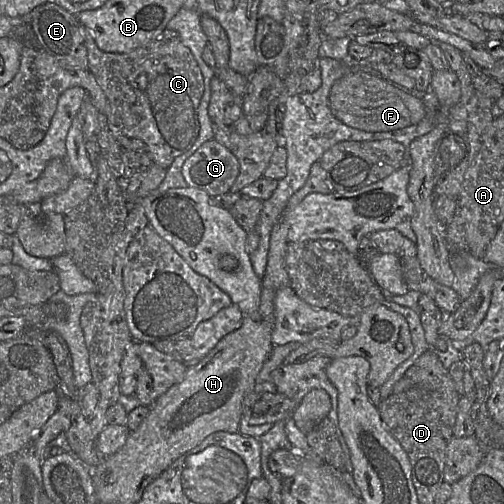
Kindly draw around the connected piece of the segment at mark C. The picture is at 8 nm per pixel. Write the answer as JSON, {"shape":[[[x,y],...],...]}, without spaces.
{"shape":[[[85,26],[83,36],[88,52],[89,71],[109,102],[109,115],[104,117],[107,128],[124,151],[146,152],[154,164],[168,169],[177,157],[192,148],[200,135],[198,107],[204,95],[204,77],[191,50],[182,43],[176,31],[167,28],[159,37],[126,54],[103,52]]]}

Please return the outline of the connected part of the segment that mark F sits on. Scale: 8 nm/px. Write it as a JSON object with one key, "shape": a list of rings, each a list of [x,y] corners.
{"shape":[[[320,57],[322,85],[312,93],[289,95],[285,100],[285,117],[282,127],[282,144],[287,151],[287,175],[278,181],[278,186],[270,199],[263,201],[256,231],[260,241],[258,248],[250,254],[252,267],[262,279],[266,273],[268,251],[273,227],[282,218],[289,199],[307,182],[312,166],[319,162],[326,151],[344,141],[379,141],[393,140],[409,148],[417,138],[427,134],[438,125],[445,125],[446,130],[465,131],[467,134],[467,107],[459,103],[452,108],[442,106],[431,90],[420,92],[406,89],[375,70],[368,61],[336,60]]]}

